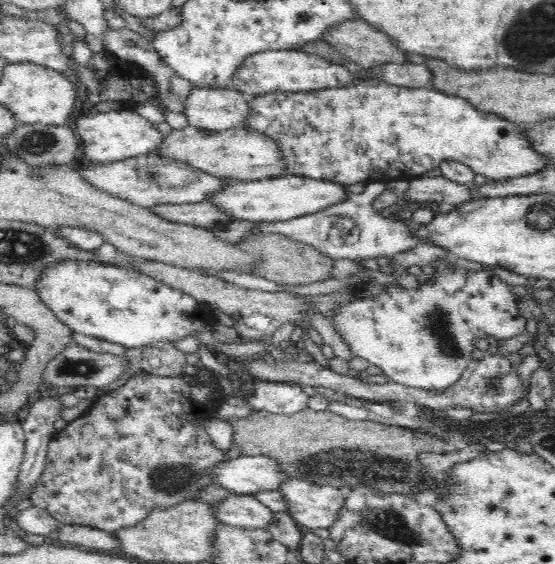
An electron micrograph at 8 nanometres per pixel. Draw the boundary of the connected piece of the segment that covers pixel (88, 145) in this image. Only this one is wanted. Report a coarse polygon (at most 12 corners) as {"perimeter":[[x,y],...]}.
{"perimeter":[[135,111],[76,120],[92,164],[154,152],[164,138]]}

